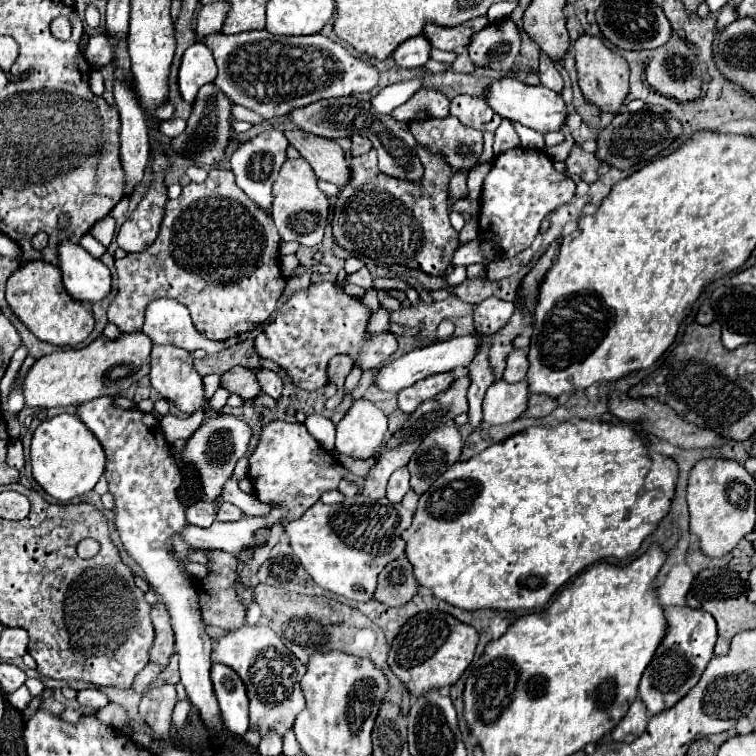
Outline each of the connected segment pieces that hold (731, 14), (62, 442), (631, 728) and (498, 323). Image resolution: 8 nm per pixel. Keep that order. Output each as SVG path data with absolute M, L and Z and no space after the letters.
M723 7L723 11L717 15L717 25L715 25L715 29L717 31L723 31L729 23L733 23L737 19L737 15L735 15L735 7Z
M71 413L55 415L43 421L31 439L31 467L33 479L55 499L67 503L73 497L89 493L105 471L105 451L99 439L85 427L85 423Z
M639 699L633 701L633 705L627 711L627 715L611 731L613 741L625 741L625 743L635 741L645 731L647 721L649 721L649 717L647 717L647 709L645 709L643 701L639 701Z
M499 297L485 299L473 311L475 331L485 333L485 335L493 335L493 333L497 333L499 329L503 329L509 323L513 313L515 313L515 303L503 301Z

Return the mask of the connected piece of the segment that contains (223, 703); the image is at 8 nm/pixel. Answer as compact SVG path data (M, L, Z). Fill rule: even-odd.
M221 663L211 667L211 681L225 727L235 735L243 735L249 727L249 707L243 681L235 675L233 669Z

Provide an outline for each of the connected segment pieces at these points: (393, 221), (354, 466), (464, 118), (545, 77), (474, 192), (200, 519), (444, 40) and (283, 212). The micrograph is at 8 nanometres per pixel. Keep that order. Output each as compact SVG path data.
M421 143L415 145L415 151L425 169L419 183L389 177L389 175L381 173L377 167L375 149L359 155L359 157L351 157L351 161L349 161L351 179L345 187L341 187L337 201L333 205L333 223L331 223L333 237L341 249L369 257L369 259L377 261L379 265L403 265L409 269L419 269L427 275L441 275L449 267L453 253L459 247L459 239L457 239L459 233L449 223L449 205L451 205L449 179L453 175L453 169L443 159L443 155L433 153L431 149L423 147Z
M338 454L336 456L337 461L349 471L351 477L357 477L357 479L365 479L369 475L369 471L375 467L377 463L377 455L373 455L371 459L351 459L351 457L345 457L343 454Z
M457 95L451 99L449 113L455 115L463 125L479 129L479 131L495 131L501 123L501 115L497 115L483 97L473 95Z
M539 51L539 79L541 79L541 85L545 85L545 87L561 93L563 79L561 79L559 71L555 69L553 59L545 51Z
M493 159L490 162L487 162L487 165L479 165L470 170L467 178L469 200L471 201L479 200L483 179L486 177L487 173L489 173L492 161Z
M199 501L187 509L187 523L209 527L215 521L215 507L211 501Z
M487 17L469 19L457 27L443 27L437 23L427 23L423 29L423 35L429 39L429 43L441 51L455 51L461 47L467 47L467 39L481 31L487 25Z
M287 159L279 171L279 179L273 183L273 221L275 227L281 235L283 241L299 241L305 247L313 247L317 243L321 243L323 239L323 229L325 229L325 221L327 221L327 213L329 213L329 201L327 195L317 187L317 177L311 171L311 165L305 159Z

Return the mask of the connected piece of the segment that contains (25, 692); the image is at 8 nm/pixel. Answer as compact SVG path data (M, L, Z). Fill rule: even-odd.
M21 685L21 687L19 687L15 693L11 693L7 699L9 699L9 703L11 703L15 709L23 711L23 709L29 705L31 695L29 695L29 689L27 689L25 685Z

